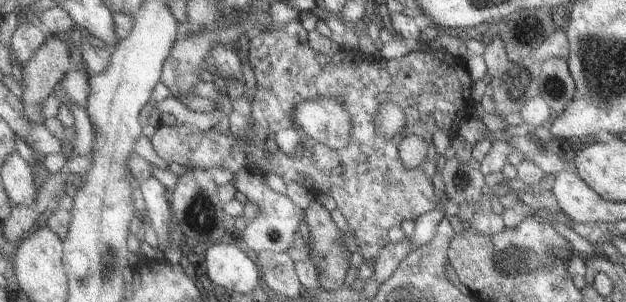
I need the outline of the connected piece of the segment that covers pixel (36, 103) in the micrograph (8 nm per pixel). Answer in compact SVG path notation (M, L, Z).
M56 35L51 37L36 56L23 67L23 101L26 114L44 124L42 114L44 101L51 96L64 77L73 69L71 47Z

